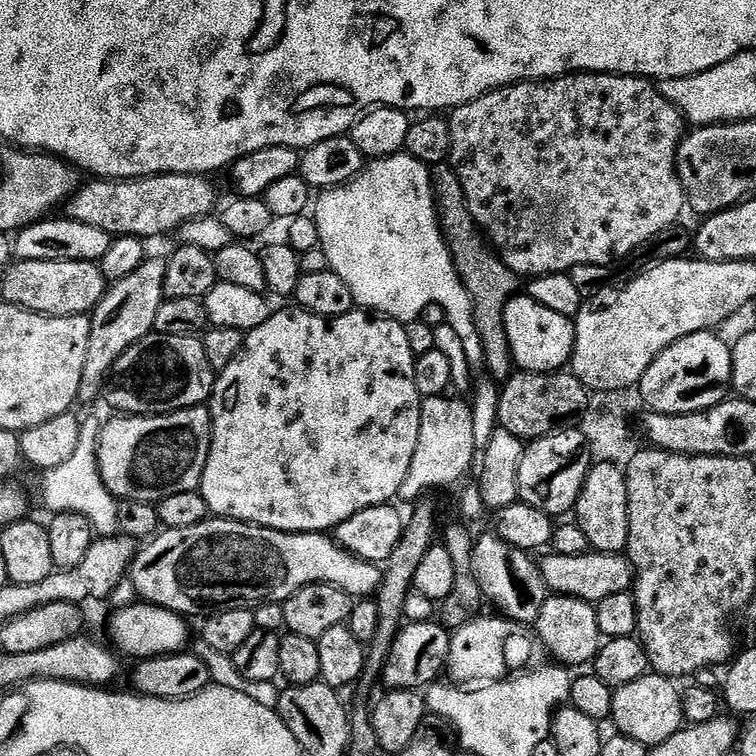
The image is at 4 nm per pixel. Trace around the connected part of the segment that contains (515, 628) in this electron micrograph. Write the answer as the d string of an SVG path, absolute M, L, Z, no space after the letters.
M500 614L495 615L489 620L472 620L469 624L462 625L457 632L451 633L446 672L447 675L453 676L453 681L500 681L509 675L510 670L524 670L535 658L536 648L538 649L537 637L517 620L509 620Z

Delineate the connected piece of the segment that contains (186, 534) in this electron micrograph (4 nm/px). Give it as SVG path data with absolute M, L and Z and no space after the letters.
M209 518L198 526L186 526L186 530L169 528L153 535L132 560L130 580L131 576L141 601L193 618L209 610L256 610L261 605L275 605L290 599L308 584L333 584L353 598L368 596L371 592L373 595L379 589L382 568L379 563L345 552L335 539L319 532L279 532L256 524L243 524L240 520Z

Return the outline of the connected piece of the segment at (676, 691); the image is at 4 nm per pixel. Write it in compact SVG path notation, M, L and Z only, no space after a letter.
M649 674L615 689L610 717L611 723L616 723L615 731L647 746L666 742L674 733L679 732L686 717L680 704L681 689L672 684L675 683L669 677Z

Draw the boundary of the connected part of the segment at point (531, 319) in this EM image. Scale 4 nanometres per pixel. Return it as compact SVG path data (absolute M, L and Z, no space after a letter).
M525 294L513 295L502 308L502 331L508 341L512 363L526 372L559 372L569 363L574 351L574 324L567 315L556 313L547 303L540 304Z

